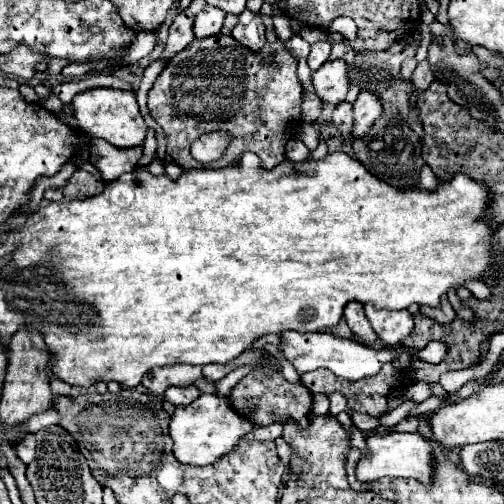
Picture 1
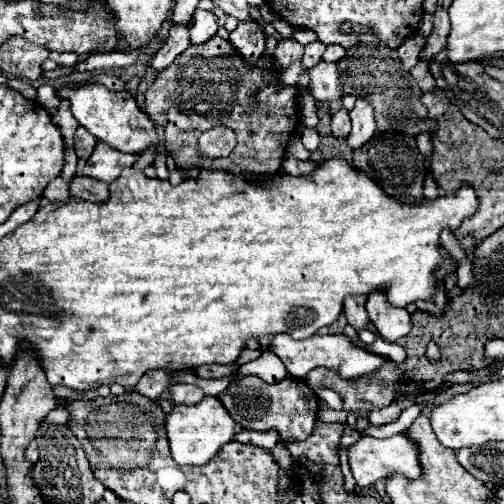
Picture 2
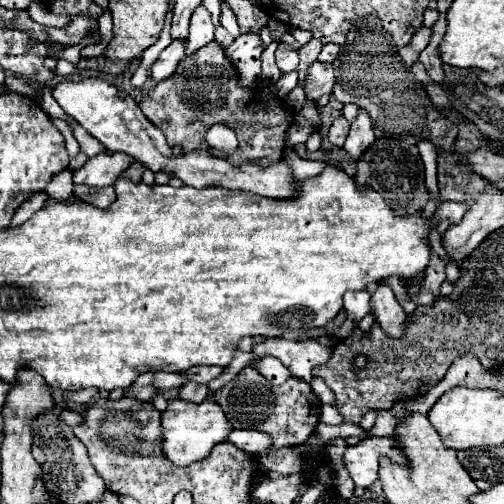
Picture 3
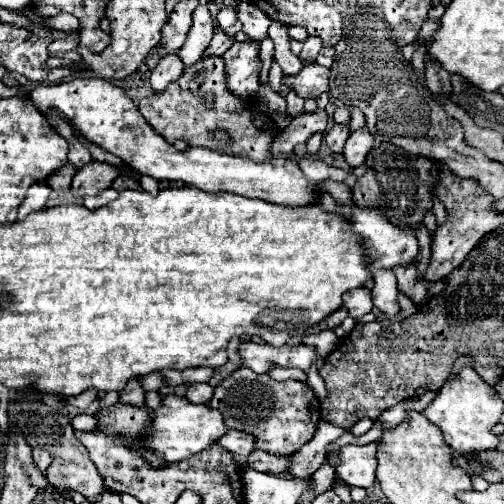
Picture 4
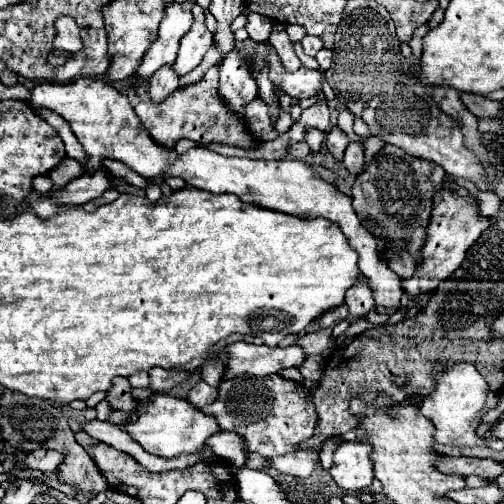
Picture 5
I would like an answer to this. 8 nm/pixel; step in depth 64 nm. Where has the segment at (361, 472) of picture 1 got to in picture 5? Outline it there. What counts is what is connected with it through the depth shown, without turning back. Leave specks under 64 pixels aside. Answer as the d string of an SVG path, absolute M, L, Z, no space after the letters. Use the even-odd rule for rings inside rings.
M342 442L334 452L334 464L330 476L346 492L358 492L372 484L374 466L372 466L372 446L364 442Z

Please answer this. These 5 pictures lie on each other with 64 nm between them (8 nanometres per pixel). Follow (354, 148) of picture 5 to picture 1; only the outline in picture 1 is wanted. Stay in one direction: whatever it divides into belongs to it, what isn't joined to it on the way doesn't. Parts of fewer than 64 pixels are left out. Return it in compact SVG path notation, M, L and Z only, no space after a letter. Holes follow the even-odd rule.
M362 90L354 102L354 130L352 138L364 136L368 128L372 128L374 120L382 114L384 102L380 96L376 96L374 90Z

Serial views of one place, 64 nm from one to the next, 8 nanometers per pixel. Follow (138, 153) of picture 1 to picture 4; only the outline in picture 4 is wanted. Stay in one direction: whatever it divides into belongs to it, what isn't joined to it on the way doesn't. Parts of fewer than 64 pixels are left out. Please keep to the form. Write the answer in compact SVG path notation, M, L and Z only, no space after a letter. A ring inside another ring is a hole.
M92 160L86 166L82 166L76 176L72 178L72 190L76 198L82 198L86 194L96 194L98 190L104 190L112 184L112 180L120 174L120 170L108 162Z

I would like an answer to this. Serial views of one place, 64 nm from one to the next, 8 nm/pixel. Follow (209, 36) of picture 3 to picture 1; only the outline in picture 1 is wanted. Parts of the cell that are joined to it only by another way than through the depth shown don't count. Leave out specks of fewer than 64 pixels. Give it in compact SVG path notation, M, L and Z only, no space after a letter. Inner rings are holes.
M206 4L204 10L194 20L194 34L196 34L196 38L206 38L206 36L218 34L220 28L222 28L224 16L226 16L224 10Z

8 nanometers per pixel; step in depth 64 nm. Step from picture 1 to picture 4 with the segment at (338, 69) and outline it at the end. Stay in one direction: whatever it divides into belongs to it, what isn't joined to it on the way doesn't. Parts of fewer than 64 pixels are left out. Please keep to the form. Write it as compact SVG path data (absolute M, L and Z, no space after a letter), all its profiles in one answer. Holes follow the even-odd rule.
M318 62L306 64L296 76L284 78L284 82L294 88L294 92L302 98L318 98L322 92L328 92L330 68L320 66Z

